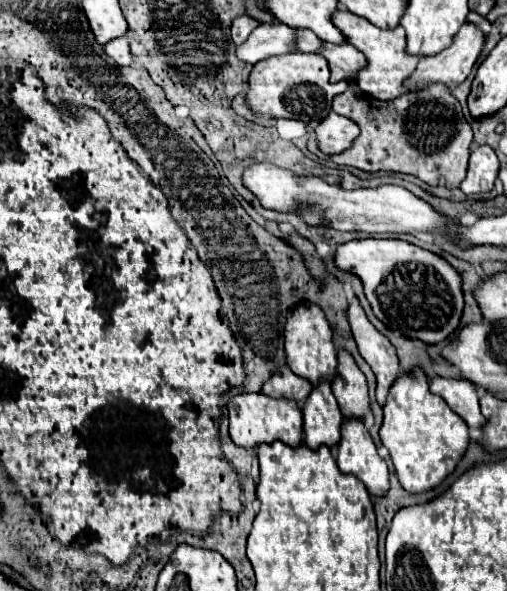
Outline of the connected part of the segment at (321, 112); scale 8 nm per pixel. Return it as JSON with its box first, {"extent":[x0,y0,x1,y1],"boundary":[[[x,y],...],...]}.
{"extent":[245,52,347,122],"boundary":[[[289,52],[281,56],[269,56],[257,62],[251,68],[247,78],[247,94],[245,104],[253,114],[269,116],[269,118],[297,118],[303,122],[321,122],[331,112],[331,100],[335,94],[341,94],[347,88],[347,82],[331,84],[329,80],[329,66],[321,54],[307,54],[307,52]]]}

